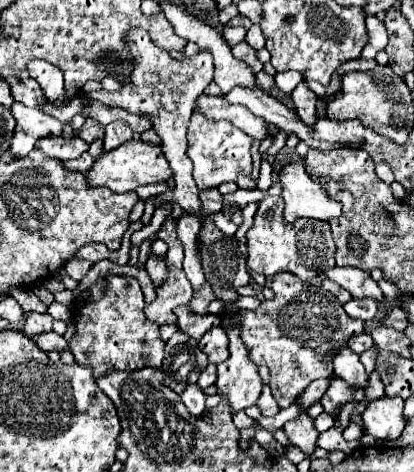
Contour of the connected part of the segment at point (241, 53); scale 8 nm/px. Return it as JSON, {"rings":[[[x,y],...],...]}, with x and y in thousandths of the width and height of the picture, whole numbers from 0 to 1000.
{"rings":[[[594,87],[565,95],[565,100],[560,100],[560,117],[565,117],[570,125],[589,129],[589,133],[614,150],[614,155],[623,155],[623,150],[633,146],[633,133],[618,125],[618,108],[614,108]]]}

